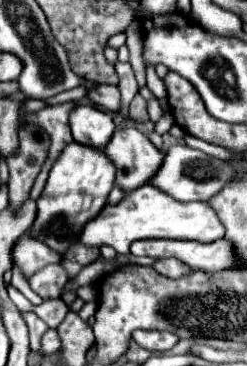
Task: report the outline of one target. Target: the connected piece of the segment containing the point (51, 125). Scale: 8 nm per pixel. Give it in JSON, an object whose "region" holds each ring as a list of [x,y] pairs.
{"region":[[[68,101],[68,103],[62,103],[62,105],[56,105],[56,107],[44,107],[36,113],[24,113],[20,115],[20,125],[24,123],[30,123],[30,125],[38,125],[42,127],[48,137],[50,137],[50,149],[48,149],[48,157],[42,165],[42,171],[38,173],[36,181],[34,181],[34,187],[30,191],[30,199],[37,200],[46,185],[46,179],[48,179],[48,171],[50,167],[54,165],[56,157],[62,153],[62,149],[70,143],[70,125],[68,125],[68,113],[74,109],[74,105]]]}

